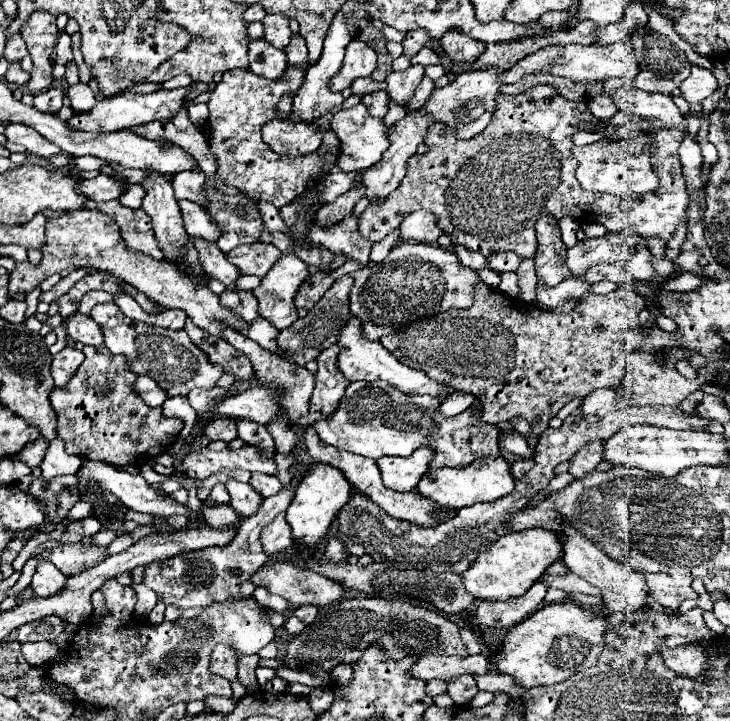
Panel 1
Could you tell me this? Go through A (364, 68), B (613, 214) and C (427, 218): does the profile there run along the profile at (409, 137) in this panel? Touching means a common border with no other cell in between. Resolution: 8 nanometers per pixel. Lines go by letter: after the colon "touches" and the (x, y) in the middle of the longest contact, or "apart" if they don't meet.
A: apart
B: touches (398, 184)
C: apart

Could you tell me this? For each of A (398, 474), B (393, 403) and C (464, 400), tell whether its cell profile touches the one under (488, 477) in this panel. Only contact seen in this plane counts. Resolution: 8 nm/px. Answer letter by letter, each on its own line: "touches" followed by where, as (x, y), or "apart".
A: touches (420, 478)
B: touches (465, 465)
C: apart

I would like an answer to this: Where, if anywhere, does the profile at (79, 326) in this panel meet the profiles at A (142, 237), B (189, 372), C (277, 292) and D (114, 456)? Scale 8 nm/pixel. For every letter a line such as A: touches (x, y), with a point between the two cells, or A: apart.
A: apart
B: touches (98, 327)
C: apart
D: touches (94, 345)

